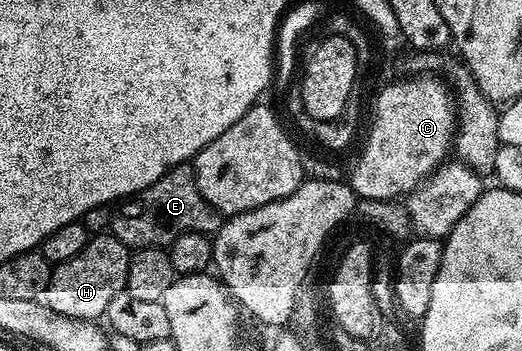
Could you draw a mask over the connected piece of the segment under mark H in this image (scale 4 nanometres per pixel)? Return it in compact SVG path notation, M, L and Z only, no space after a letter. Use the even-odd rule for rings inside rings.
M111 232L89 237L86 248L70 260L55 263L52 267L46 301L55 314L71 318L100 320L107 315L110 300L126 289L126 276L130 268L129 247L122 244Z

